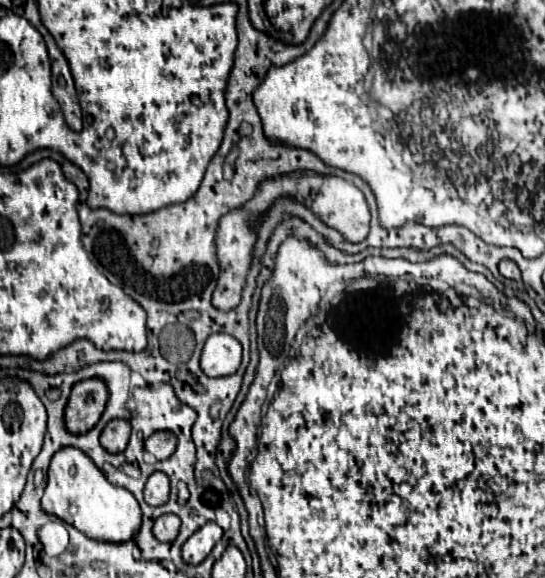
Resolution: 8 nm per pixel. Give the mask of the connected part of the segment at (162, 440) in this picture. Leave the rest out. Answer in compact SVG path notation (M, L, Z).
M157 431L145 441L145 451L149 451L155 459L167 459L175 453L177 437L171 431Z

